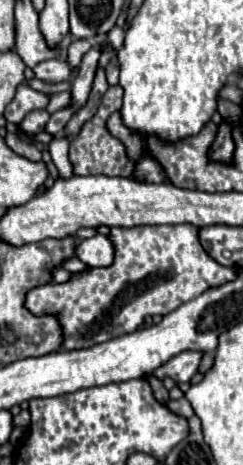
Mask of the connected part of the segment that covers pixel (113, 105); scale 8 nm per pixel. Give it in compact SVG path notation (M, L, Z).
M110 86L108 92L102 98L102 104L92 120L84 124L78 136L70 138L70 162L74 166L76 176L88 176L88 174L106 174L106 176L124 176L130 178L134 172L134 164L126 158L126 150L120 140L110 136L106 130L106 120L112 112L116 112L122 106L122 88Z

